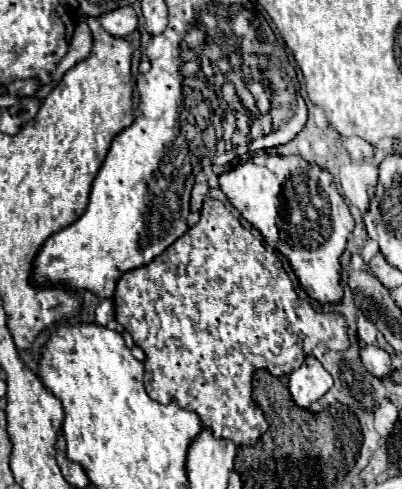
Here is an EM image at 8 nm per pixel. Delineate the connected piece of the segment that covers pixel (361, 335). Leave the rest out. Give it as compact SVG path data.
M360 313L358 315L358 339L362 343L368 343L368 345L374 345L376 343L376 325L368 319L366 313Z

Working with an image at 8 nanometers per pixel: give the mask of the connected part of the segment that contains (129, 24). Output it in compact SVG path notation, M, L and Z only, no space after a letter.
M128 5L128 7L120 7L116 11L110 11L108 15L100 15L98 23L104 27L104 31L108 31L112 37L126 37L132 31L136 31L138 27L138 17L136 11Z

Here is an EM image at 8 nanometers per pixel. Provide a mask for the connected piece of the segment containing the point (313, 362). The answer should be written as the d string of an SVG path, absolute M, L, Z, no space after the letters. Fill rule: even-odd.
M312 355L306 357L306 361L302 363L300 369L290 373L288 389L290 389L296 405L300 405L304 409L308 409L312 401L318 401L330 387L332 387L330 373Z

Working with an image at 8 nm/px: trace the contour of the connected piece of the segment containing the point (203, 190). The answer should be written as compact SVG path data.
M198 173L196 183L194 183L194 189L192 189L192 197L190 197L190 209L192 211L200 211L202 209L202 203L206 199L206 193L208 193L206 177L204 177L204 173Z

